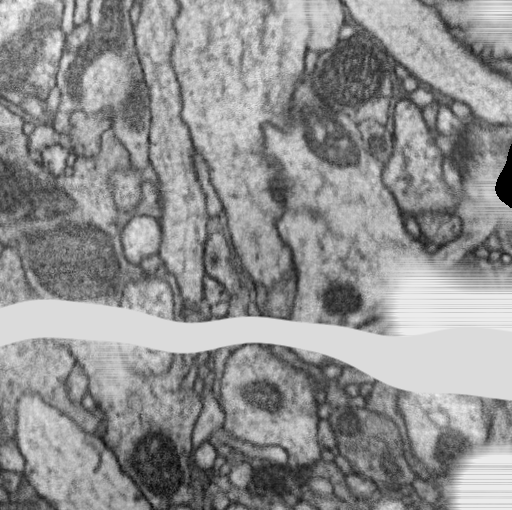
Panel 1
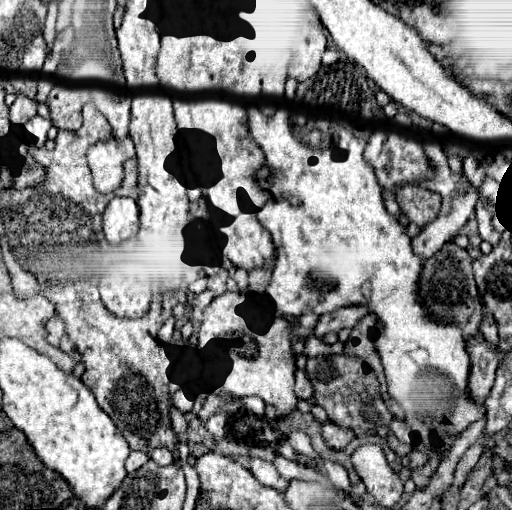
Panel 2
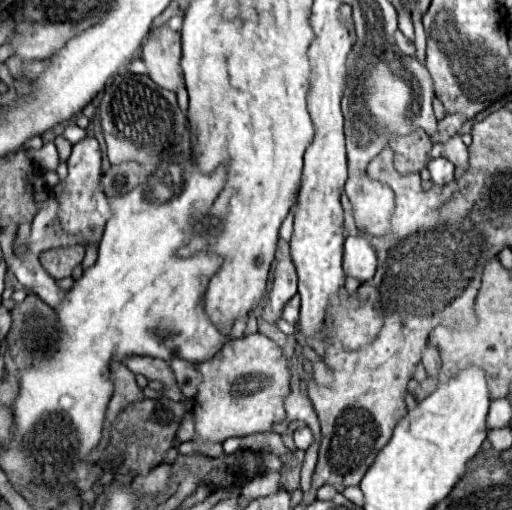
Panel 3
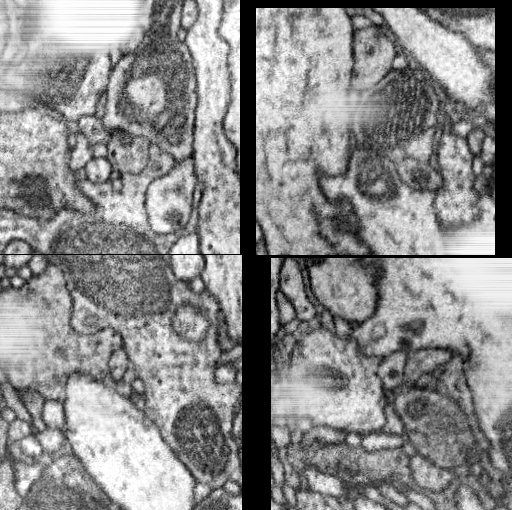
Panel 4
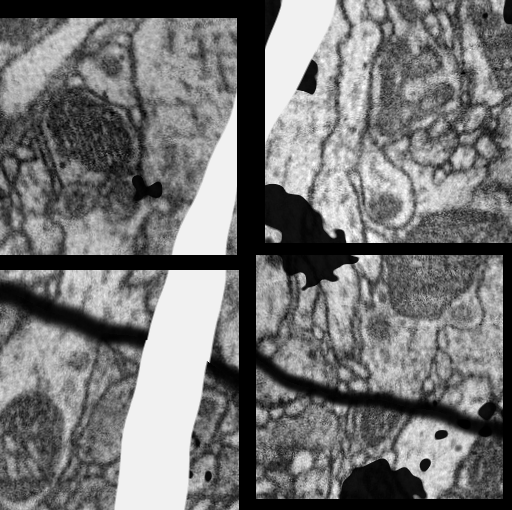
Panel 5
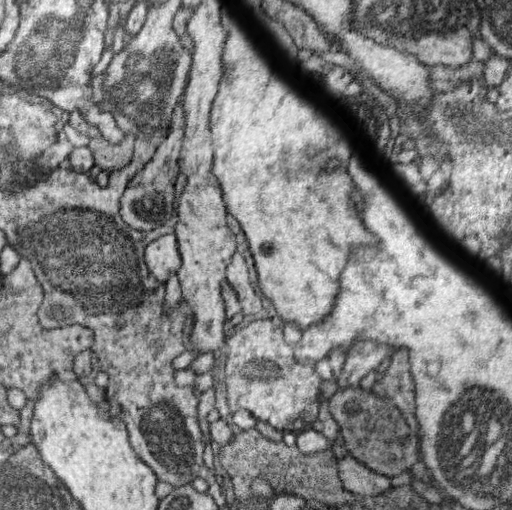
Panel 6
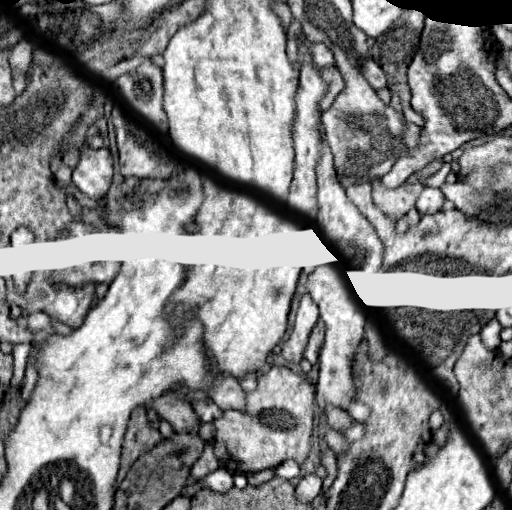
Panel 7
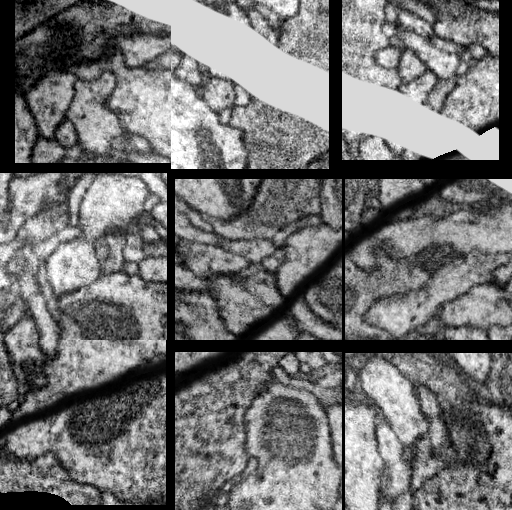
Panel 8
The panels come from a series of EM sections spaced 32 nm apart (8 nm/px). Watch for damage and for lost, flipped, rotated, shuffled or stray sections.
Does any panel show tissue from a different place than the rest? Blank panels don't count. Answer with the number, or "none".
8

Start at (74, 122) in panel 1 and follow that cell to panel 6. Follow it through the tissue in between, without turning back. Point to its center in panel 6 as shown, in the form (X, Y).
(107, 159)

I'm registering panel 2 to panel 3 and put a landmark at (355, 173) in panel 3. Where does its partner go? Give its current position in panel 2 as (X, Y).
(122, 129)

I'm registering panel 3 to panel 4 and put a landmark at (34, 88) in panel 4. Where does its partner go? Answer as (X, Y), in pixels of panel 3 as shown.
(503, 87)

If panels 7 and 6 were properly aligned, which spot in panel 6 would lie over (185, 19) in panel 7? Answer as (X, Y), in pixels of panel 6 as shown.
(278, 16)

